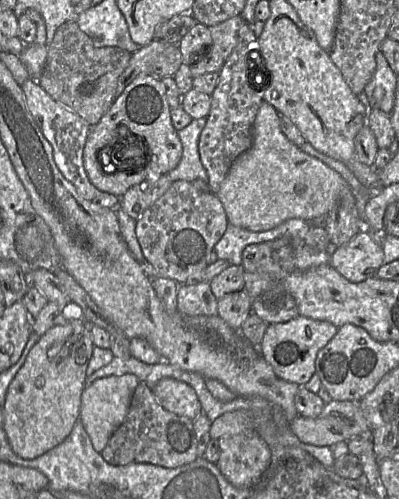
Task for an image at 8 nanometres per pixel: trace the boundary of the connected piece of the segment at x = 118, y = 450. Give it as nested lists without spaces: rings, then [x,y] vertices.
[[[140,383],[134,391],[125,420],[100,454],[112,466],[147,463],[177,468],[190,464],[198,459],[198,441],[193,421],[165,410],[158,403],[153,387]]]

